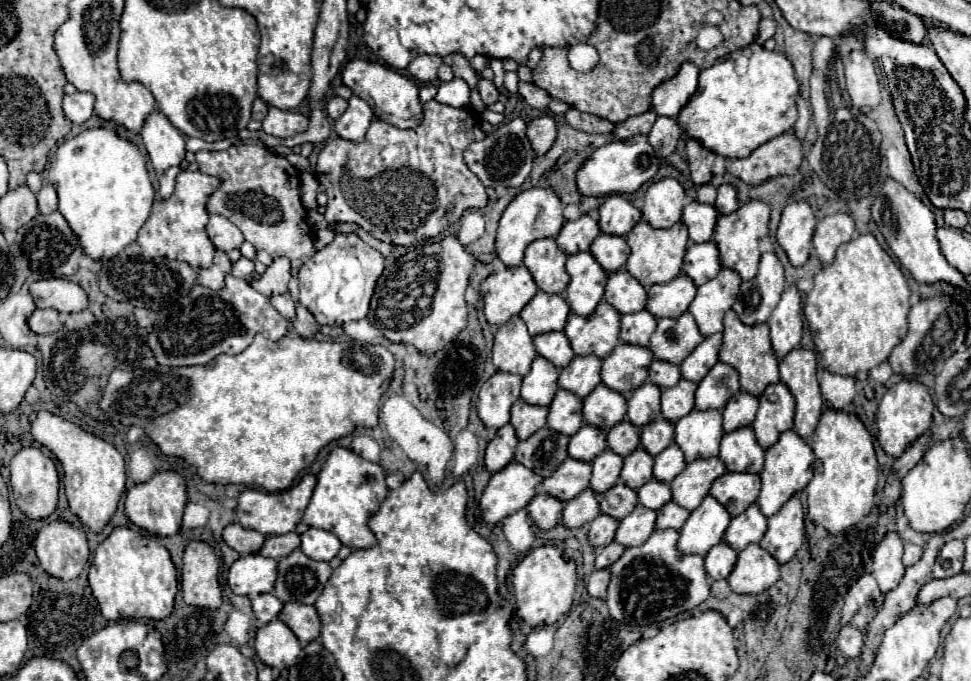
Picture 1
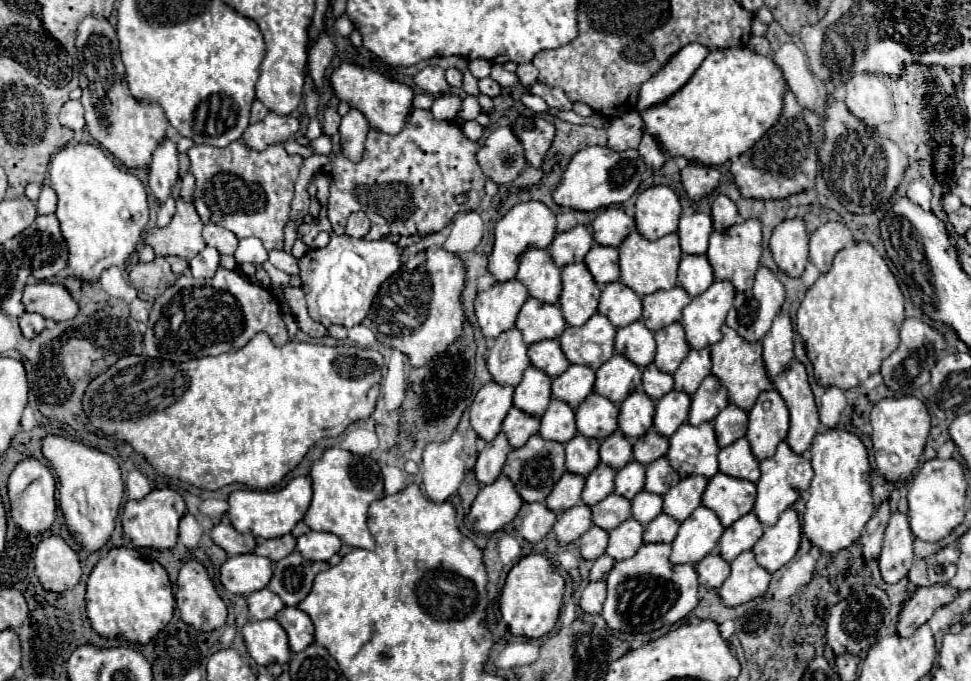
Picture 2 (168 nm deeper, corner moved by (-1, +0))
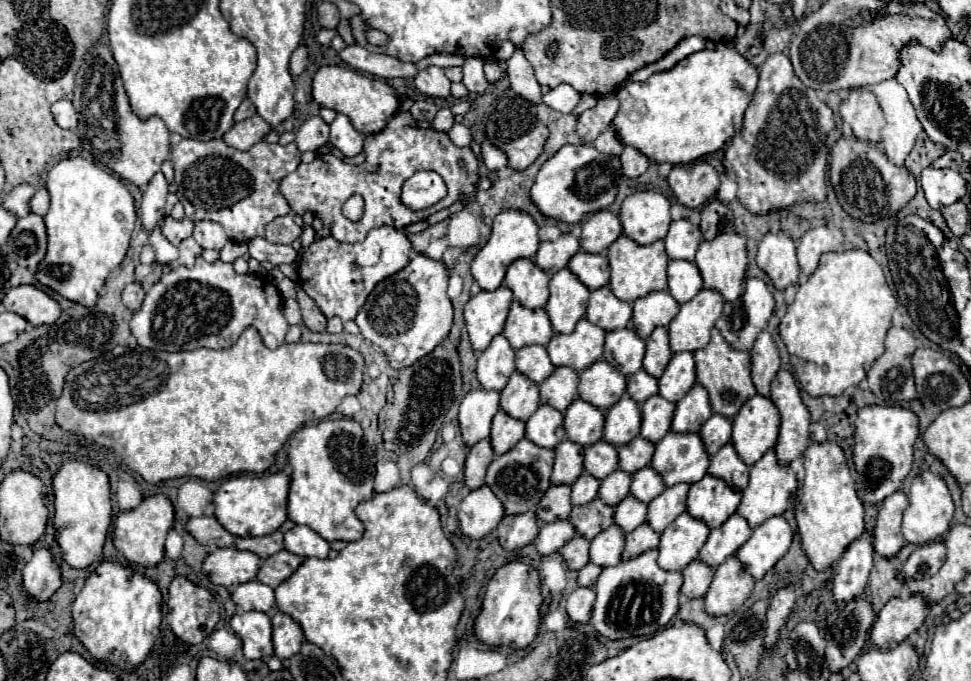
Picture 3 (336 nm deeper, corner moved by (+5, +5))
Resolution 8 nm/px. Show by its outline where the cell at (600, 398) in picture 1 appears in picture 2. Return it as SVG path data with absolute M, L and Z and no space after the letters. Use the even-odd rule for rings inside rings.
M591 393L575 411L577 431L585 437L605 439L617 431L619 407L599 393Z

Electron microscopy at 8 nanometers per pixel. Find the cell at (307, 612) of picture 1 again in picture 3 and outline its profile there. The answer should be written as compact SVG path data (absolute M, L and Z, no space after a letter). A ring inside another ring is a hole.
M277 612L271 618L271 622L273 622L273 650L275 650L275 656L279 660L295 656L299 652L303 640L305 640L299 624L291 616L281 614L281 612Z

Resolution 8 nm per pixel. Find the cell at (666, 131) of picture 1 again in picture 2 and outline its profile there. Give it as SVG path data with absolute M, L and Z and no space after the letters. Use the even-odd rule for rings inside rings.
M649 133L643 135L641 145L639 145L639 153L641 153L643 161L647 163L647 167L653 167L653 169L659 169L665 163L665 157L667 157L665 151L661 149L657 137L649 135Z

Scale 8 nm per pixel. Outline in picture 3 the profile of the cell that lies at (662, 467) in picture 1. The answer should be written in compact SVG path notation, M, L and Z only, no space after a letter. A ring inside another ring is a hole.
M645 466L643 470L637 470L633 474L633 482L631 482L629 492L631 492L633 498L639 498L643 504L649 504L663 490L665 490L665 484L663 484L661 476L653 468Z

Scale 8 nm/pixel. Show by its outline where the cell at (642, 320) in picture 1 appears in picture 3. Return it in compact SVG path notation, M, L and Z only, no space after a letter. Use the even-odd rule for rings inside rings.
M623 328L615 332L607 332L603 358L607 358L607 362L613 360L613 364L623 376L641 370L643 354L645 354L645 342L637 336L635 330Z

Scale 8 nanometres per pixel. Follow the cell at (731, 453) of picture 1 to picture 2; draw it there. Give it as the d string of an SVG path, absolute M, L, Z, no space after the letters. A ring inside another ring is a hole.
M737 439L729 447L723 447L719 453L719 471L737 479L747 479L747 481L757 481L761 477L759 471L759 461L751 453L749 441Z

